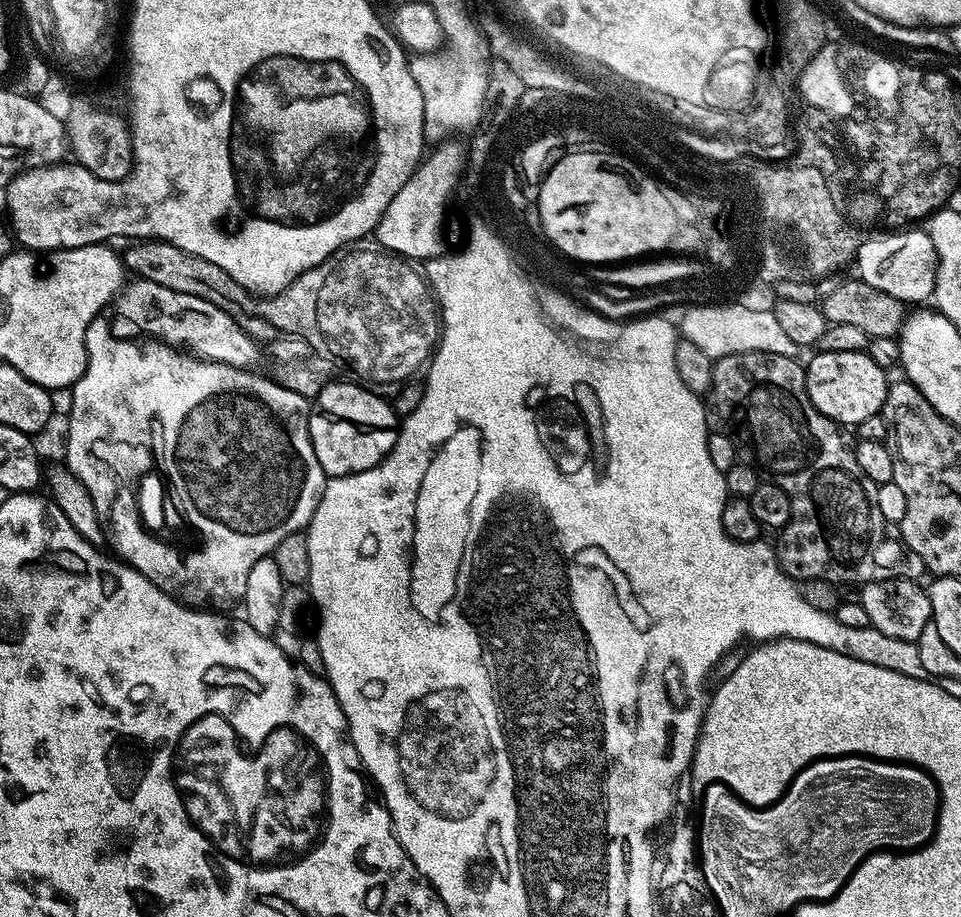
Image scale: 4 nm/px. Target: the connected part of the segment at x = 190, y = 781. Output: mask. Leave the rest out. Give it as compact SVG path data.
M220 710L193 717L193 721L182 730L181 736L176 736L174 740L174 768L167 768L167 781L170 786L174 786L172 792L178 792L182 796L180 802L184 804L189 827L196 836L205 839L208 853L212 853L215 858L222 856L222 854L234 854L238 860L250 860L250 866L258 868L260 872L278 875L288 871L288 867L300 867L301 864L304 864L304 860L309 861L314 855L321 853L321 848L324 848L328 840L327 831L332 817L332 784L330 780L332 769L328 769L328 756L325 755L325 751L319 748L318 744L310 737L300 736L295 725L275 720L271 725L263 727L261 731L264 733L264 738L262 738L258 752L254 756L242 756L236 746L232 722L230 722L230 718L222 716Z

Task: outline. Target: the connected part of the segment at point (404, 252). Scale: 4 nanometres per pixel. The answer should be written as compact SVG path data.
M451 153L438 157L429 155L408 179L406 186L402 186L402 190L394 194L390 206L386 206L382 218L376 224L375 243L383 251L412 262L427 262L432 257L441 255L445 245L442 240L441 209L447 188L451 188L453 179Z

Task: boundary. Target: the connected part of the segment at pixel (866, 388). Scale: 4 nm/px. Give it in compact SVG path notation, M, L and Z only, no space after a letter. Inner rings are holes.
M817 351L812 361L807 361L804 377L810 402L826 418L835 420L841 426L857 426L870 418L881 414L890 383L885 369L879 368L862 352L822 352Z

